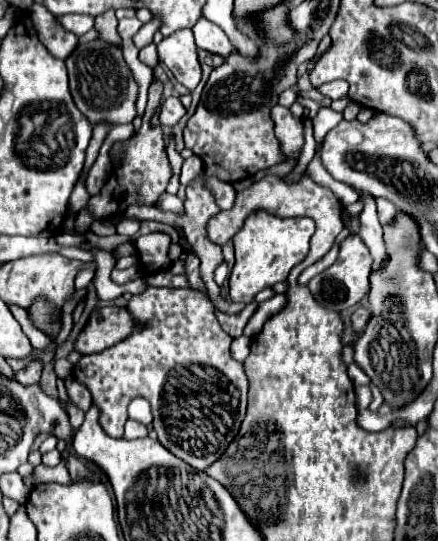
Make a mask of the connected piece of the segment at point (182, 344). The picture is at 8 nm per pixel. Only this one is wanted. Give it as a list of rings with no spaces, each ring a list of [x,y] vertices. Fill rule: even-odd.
[[[149,286],[142,294],[132,296],[128,310],[138,320],[132,336],[100,354],[82,356],[72,374],[90,390],[92,402],[100,408],[100,424],[108,436],[123,437],[124,425],[128,419],[128,404],[136,396],[142,396],[152,402],[154,430],[158,434],[158,440],[190,466],[206,470],[226,452],[228,444],[236,438],[246,414],[248,378],[244,372],[244,364],[236,362],[230,354],[232,338],[220,328],[214,314],[214,304],[202,290]],[[190,364],[214,368],[176,368]]]

